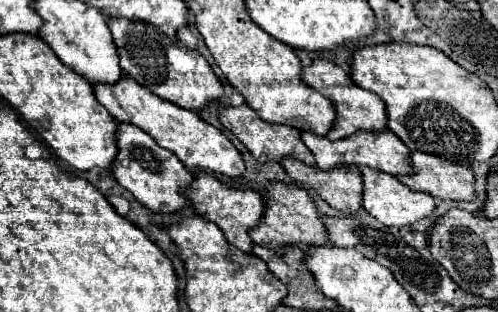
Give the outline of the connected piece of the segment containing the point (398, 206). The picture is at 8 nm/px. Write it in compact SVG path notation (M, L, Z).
M360 168L360 170L362 170L362 178L364 178L364 202L362 202L362 206L366 212L370 212L382 224L386 224L386 226L412 226L418 220L434 214L436 202L434 202L434 198L430 198L430 194L414 192L390 174L382 174L382 172L370 170L370 168Z

